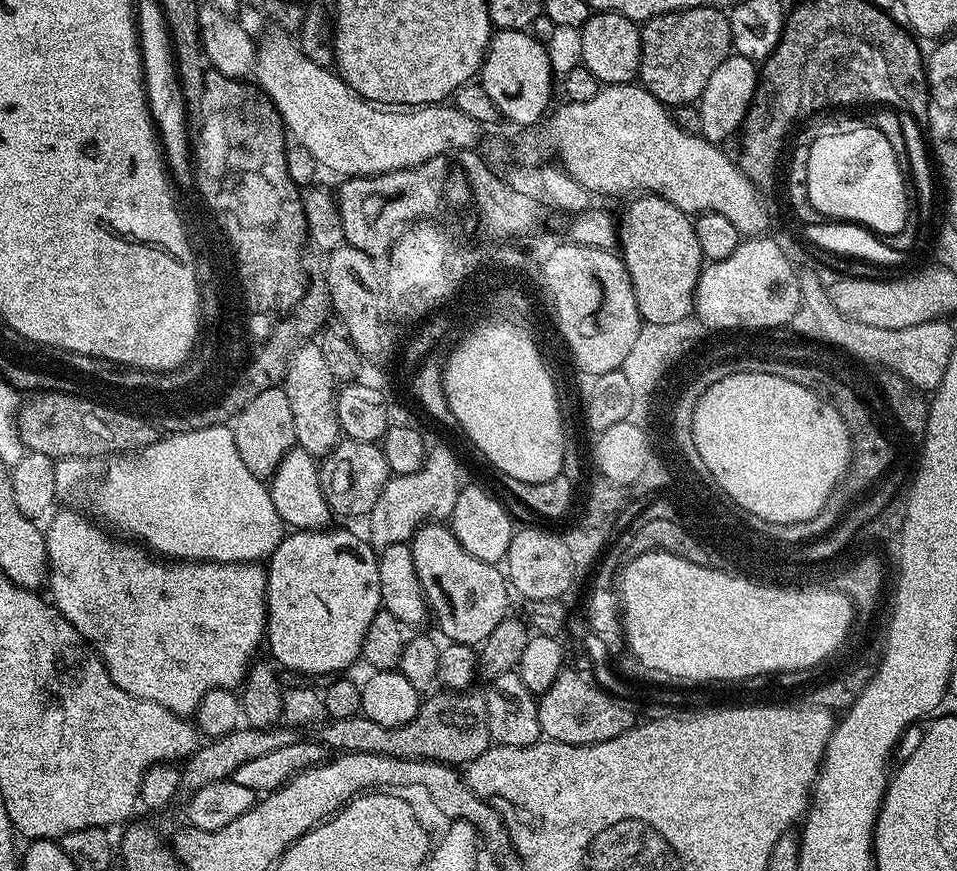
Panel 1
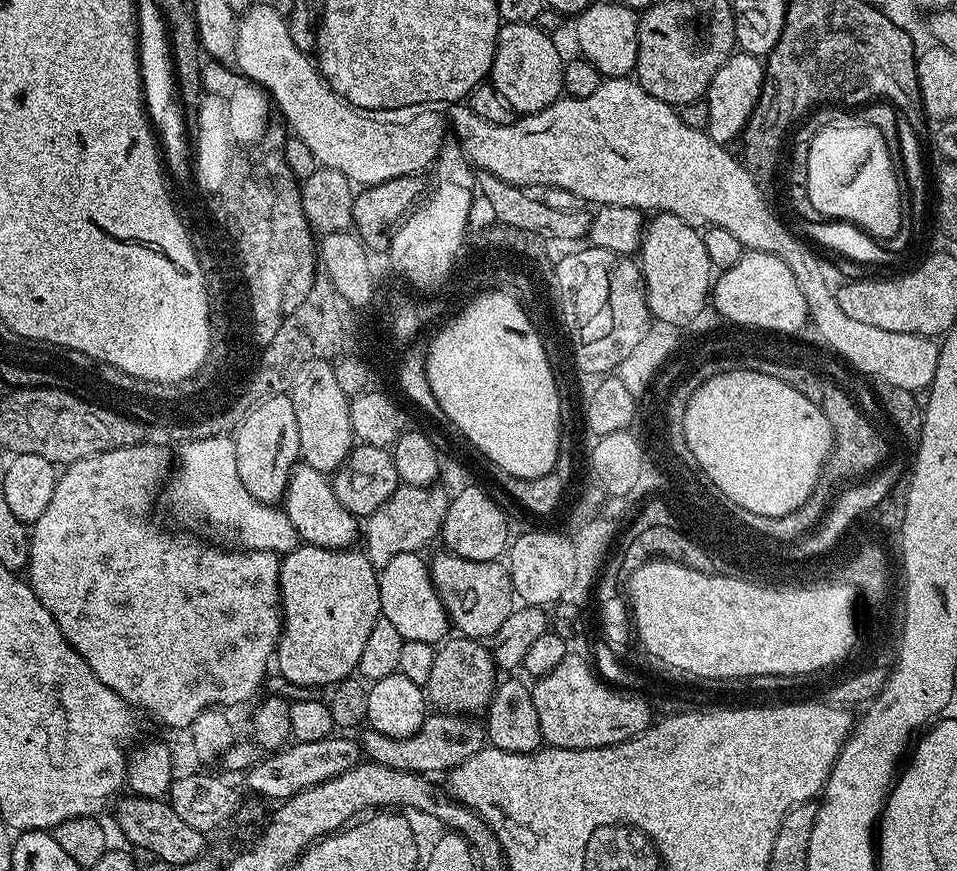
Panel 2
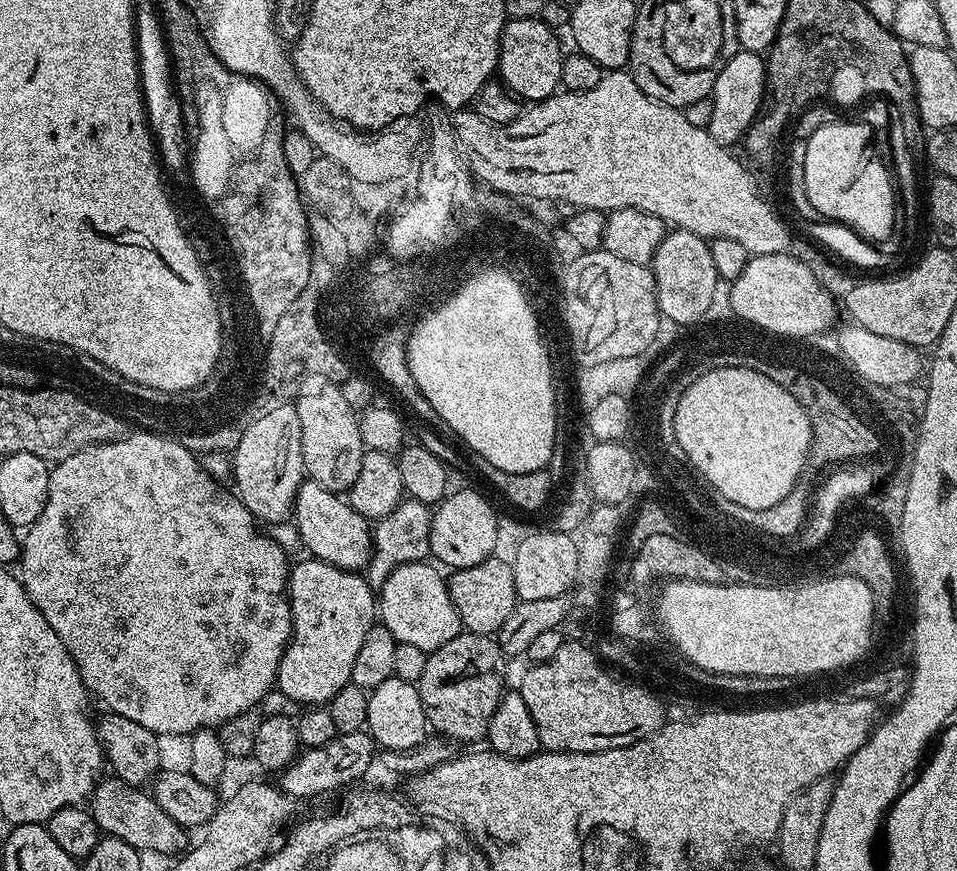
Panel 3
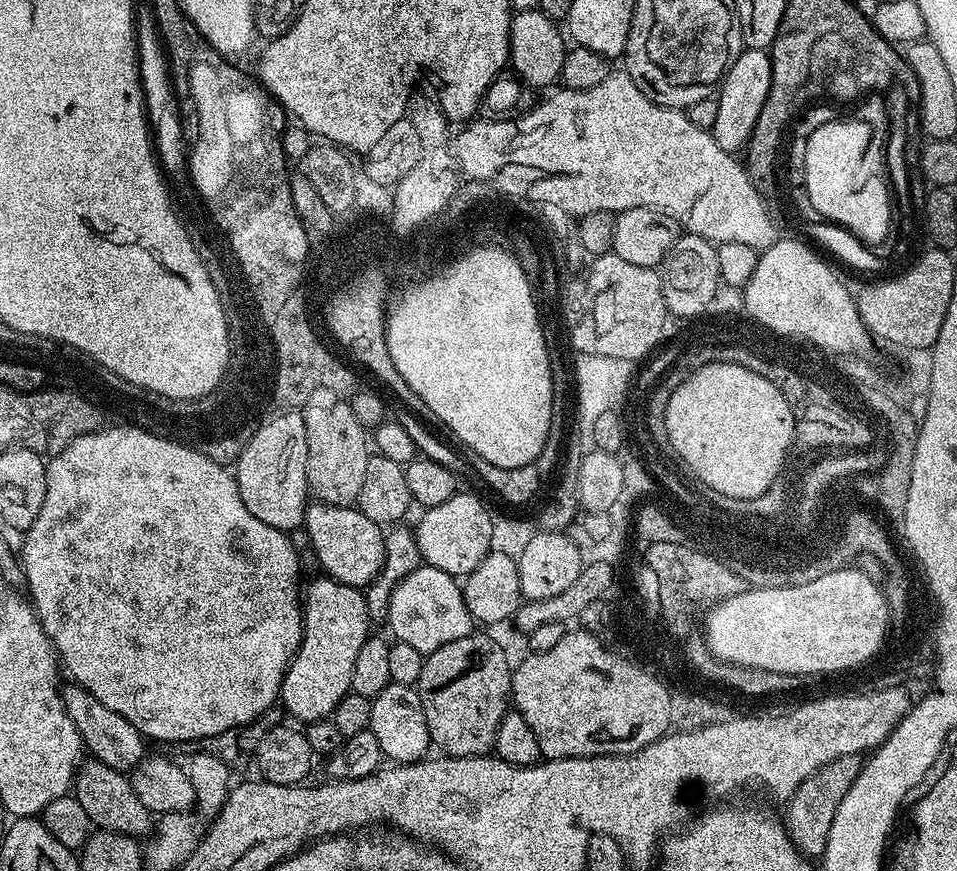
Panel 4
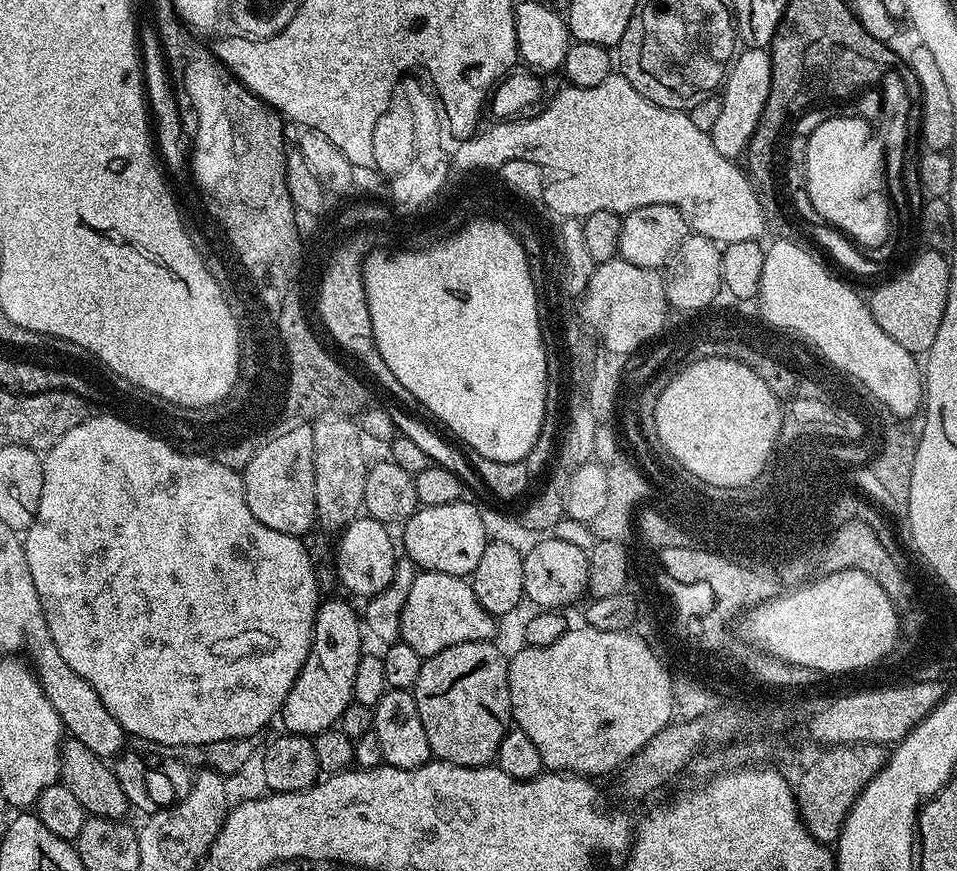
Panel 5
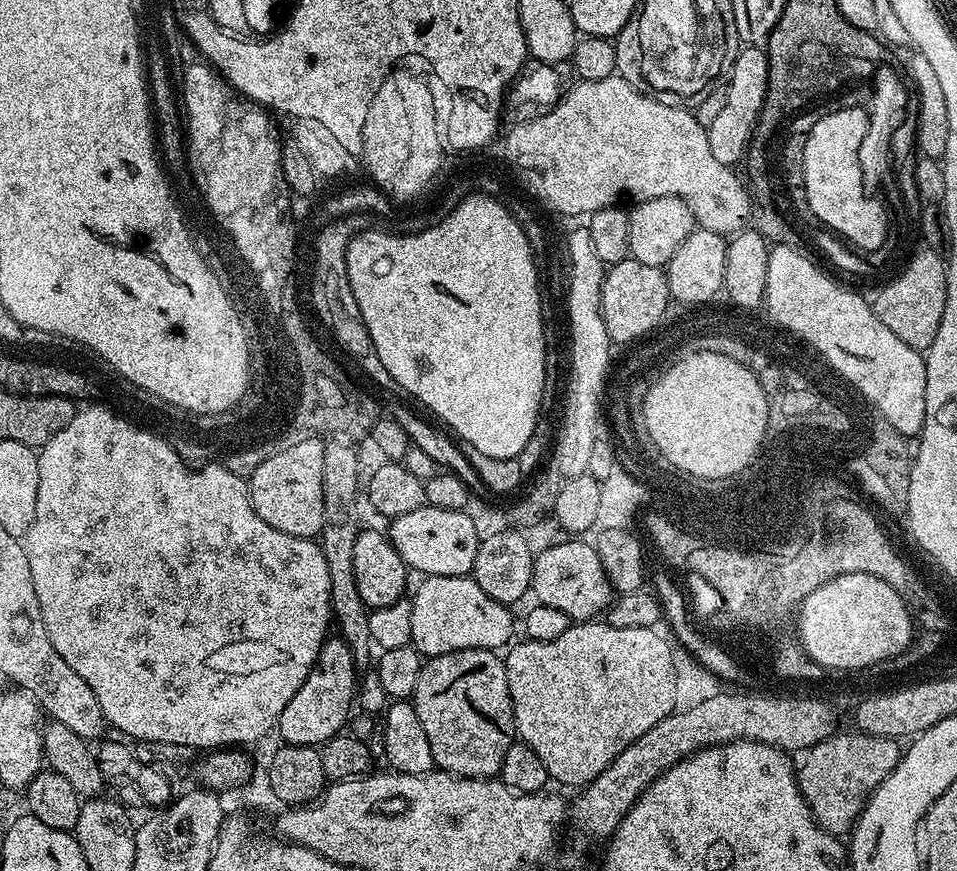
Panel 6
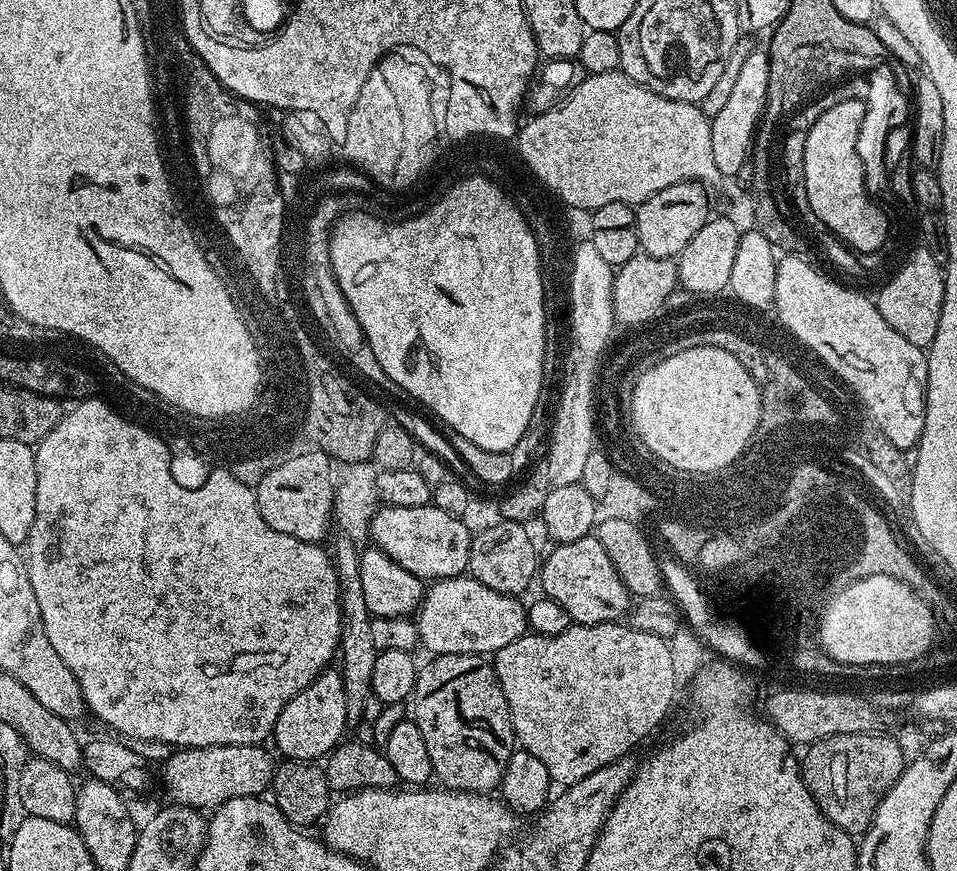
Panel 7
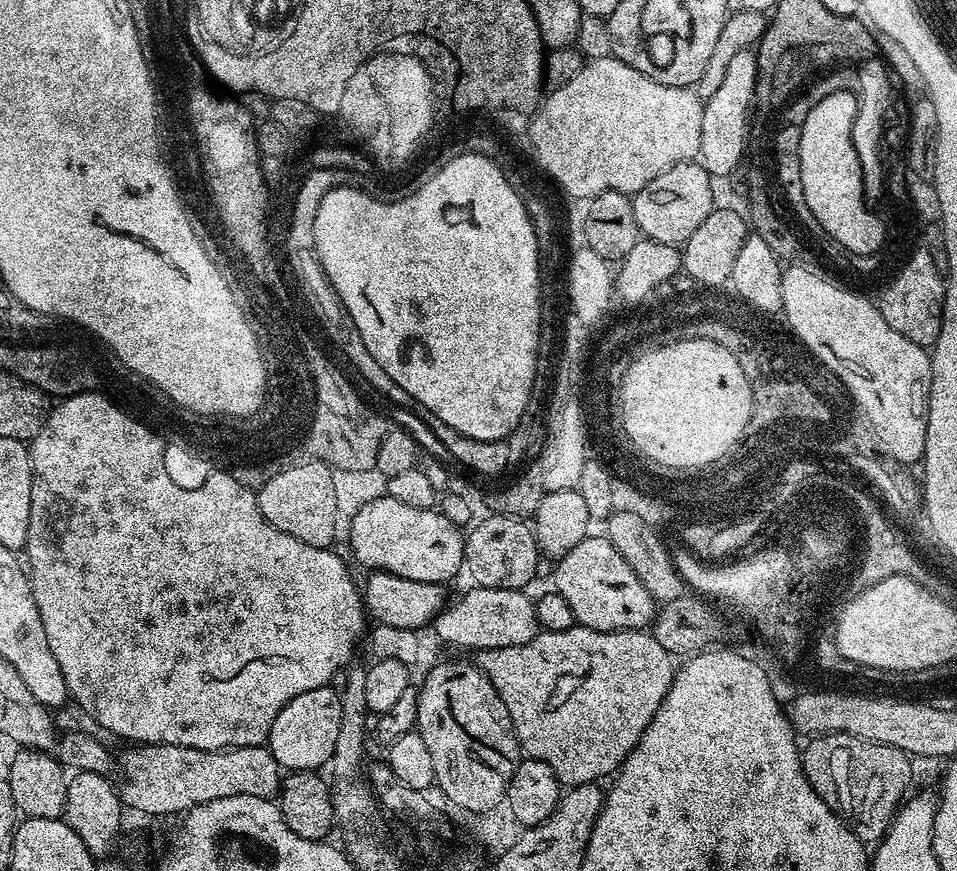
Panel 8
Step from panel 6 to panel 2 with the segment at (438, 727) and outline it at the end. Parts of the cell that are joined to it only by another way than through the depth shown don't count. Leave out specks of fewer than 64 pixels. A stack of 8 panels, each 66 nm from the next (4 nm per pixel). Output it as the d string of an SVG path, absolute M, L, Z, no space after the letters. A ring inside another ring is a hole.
M452 636L436 648L426 696L439 711L449 714L480 714L492 701L497 683L498 669L489 647L475 637Z

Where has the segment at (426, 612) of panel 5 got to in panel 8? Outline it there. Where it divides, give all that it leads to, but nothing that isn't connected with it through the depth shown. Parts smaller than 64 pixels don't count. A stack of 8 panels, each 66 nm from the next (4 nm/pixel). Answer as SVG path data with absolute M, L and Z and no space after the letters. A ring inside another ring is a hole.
M469 587L465 596L460 596L456 604L449 603L434 621L436 636L448 644L457 644L460 648L483 650L486 648L505 648L506 646L522 646L536 637L538 625L536 623L536 606L533 597L527 591L519 588L481 588Z

